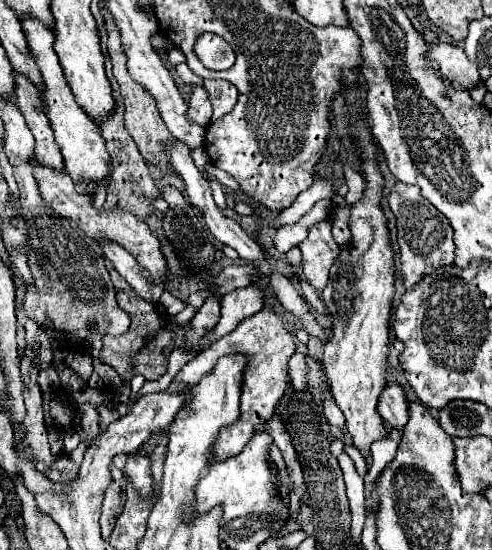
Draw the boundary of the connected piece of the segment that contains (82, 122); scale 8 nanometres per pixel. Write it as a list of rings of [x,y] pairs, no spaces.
[[[25,17],[25,21],[21,21],[25,37],[27,37],[27,45],[29,51],[33,53],[33,59],[37,61],[39,73],[45,79],[45,93],[43,93],[43,105],[45,105],[45,113],[49,117],[49,123],[55,131],[55,141],[61,147],[61,153],[65,157],[65,169],[67,173],[73,177],[73,181],[77,181],[77,185],[97,185],[99,181],[105,181],[109,171],[111,171],[111,157],[107,153],[105,147],[105,139],[99,131],[99,125],[77,105],[63,69],[59,65],[59,59],[55,55],[53,49],[53,33],[49,33],[49,29],[45,29],[45,25],[41,25],[41,21],[37,21],[37,17]]]

